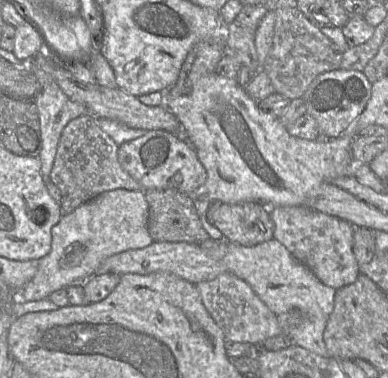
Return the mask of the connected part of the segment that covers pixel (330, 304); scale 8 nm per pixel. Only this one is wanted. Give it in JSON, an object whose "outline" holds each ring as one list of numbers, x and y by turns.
{"outline":[[275,238,246,247,229,240,219,240,221,243,211,248,202,248,200,244,188,242,153,242,141,249,123,251,105,258,94,275,115,273,119,275,135,273,147,275,154,272,168,272,175,274,193,284,210,281,224,272,230,272,247,282,261,301,277,316,292,309,299,310,305,317,304,321,292,329,288,335,292,345,305,348,322,357,330,357,323,340,323,333,330,314,334,308,334,295,336,289,324,285,315,274,303,263,298,261,289,250]]}

